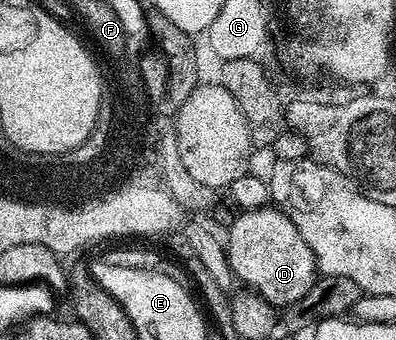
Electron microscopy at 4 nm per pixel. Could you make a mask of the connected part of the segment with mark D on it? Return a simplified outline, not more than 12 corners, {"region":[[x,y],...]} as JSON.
{"region":[[277,208],[243,210],[225,250],[234,277],[275,308],[319,277]]}

